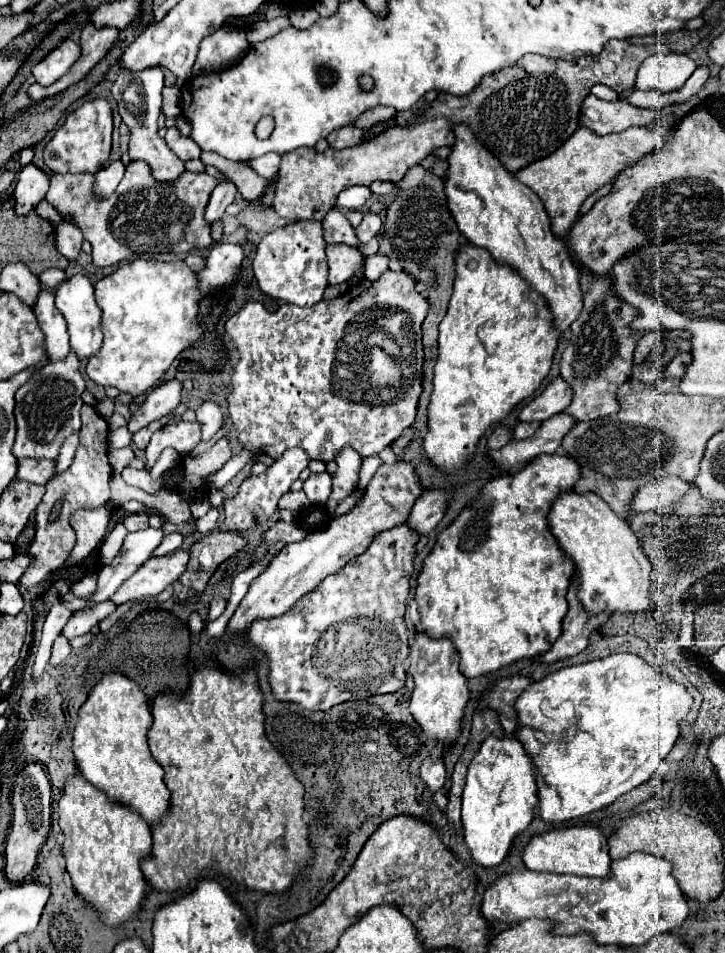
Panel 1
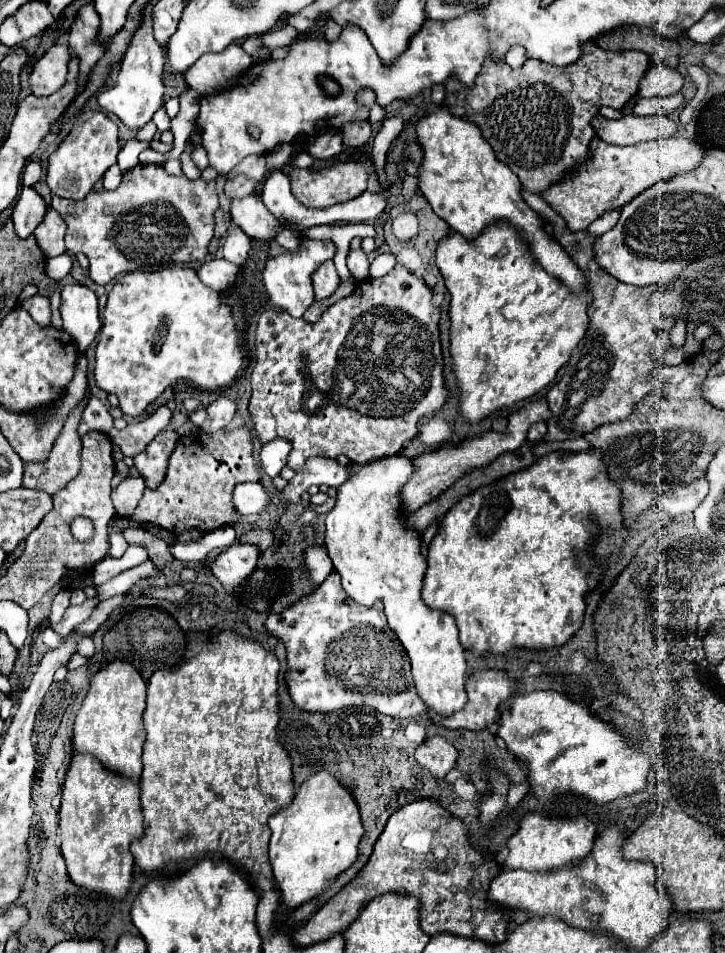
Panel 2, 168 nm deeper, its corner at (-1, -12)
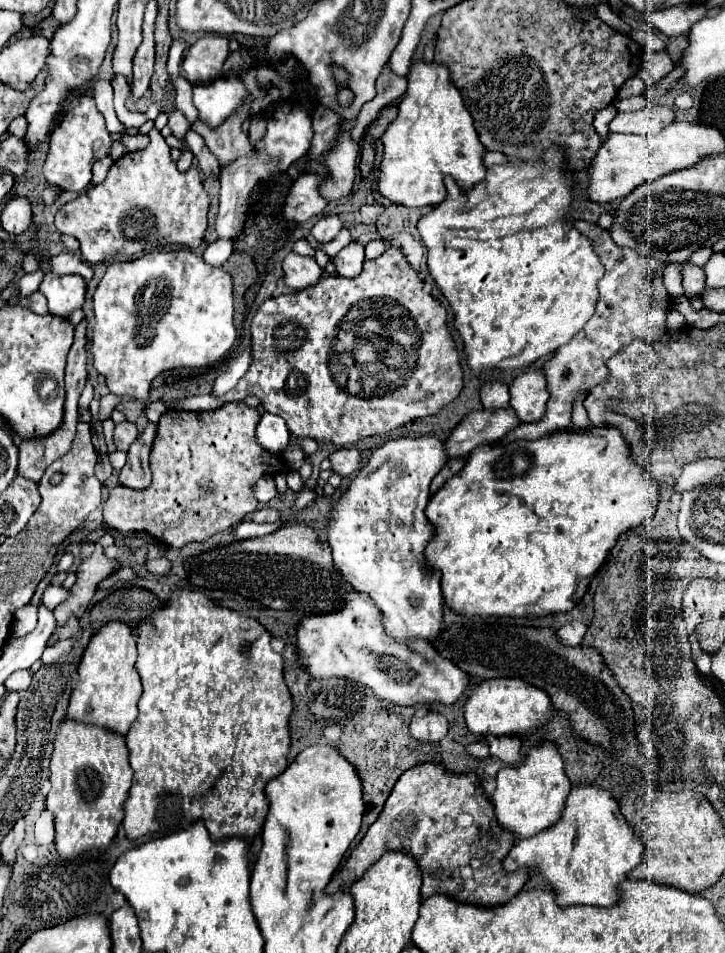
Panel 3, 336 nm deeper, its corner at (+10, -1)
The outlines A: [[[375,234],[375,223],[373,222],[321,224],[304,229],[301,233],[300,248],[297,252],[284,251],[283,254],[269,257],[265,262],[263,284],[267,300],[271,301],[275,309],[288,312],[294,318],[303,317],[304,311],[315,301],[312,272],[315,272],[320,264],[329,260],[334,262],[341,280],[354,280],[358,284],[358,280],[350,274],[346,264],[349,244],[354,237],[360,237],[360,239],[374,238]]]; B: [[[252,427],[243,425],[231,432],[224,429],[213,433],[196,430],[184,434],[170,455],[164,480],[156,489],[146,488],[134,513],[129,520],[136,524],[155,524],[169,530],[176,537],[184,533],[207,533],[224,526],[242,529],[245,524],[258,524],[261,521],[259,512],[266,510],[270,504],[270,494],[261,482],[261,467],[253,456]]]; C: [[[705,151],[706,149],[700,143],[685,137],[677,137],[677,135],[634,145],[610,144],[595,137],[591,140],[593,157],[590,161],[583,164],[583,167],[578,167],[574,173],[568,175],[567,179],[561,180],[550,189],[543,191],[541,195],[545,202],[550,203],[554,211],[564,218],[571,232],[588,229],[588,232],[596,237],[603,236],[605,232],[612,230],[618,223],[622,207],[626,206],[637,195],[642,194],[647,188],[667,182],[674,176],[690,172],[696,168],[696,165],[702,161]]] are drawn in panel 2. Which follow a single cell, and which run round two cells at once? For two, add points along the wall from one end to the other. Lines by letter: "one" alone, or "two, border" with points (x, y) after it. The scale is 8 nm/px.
A: two, border (302, 238), (329, 239), (336, 250), (331, 258), (332, 260)
B: two, border (260, 482), (239, 483), (232, 493), (233, 505), (242, 514), (258, 513)
C: two, border (619, 211), (617, 209), (607, 211), (598, 217), (588, 228)

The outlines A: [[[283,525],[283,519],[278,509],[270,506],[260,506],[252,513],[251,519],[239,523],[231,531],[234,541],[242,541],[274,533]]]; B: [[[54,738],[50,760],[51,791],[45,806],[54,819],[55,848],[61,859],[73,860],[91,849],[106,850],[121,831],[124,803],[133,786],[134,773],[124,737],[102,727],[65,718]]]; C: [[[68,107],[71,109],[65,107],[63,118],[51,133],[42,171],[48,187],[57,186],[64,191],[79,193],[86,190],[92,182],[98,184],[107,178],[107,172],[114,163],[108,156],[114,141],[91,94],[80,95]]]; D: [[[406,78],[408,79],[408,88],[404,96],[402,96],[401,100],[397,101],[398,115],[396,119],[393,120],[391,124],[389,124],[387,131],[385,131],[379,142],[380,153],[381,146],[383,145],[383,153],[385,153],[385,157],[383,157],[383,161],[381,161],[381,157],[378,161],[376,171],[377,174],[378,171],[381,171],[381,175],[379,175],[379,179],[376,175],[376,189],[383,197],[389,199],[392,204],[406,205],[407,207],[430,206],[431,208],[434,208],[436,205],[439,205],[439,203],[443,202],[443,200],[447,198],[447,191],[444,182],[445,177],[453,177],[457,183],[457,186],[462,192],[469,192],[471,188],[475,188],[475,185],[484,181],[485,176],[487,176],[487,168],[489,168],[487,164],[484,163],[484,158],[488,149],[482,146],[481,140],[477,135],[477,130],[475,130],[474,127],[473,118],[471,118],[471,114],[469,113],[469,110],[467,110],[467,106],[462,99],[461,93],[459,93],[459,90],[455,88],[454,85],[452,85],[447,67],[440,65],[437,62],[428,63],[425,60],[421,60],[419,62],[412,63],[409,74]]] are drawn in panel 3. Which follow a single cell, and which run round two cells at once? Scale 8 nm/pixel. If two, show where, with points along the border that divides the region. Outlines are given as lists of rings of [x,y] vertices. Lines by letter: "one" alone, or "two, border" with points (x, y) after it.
A: two, border (281, 519), (270, 523), (251, 520)
B: one
C: two, border (107, 156), (102, 156), (92, 165), (92, 181)
D: one

